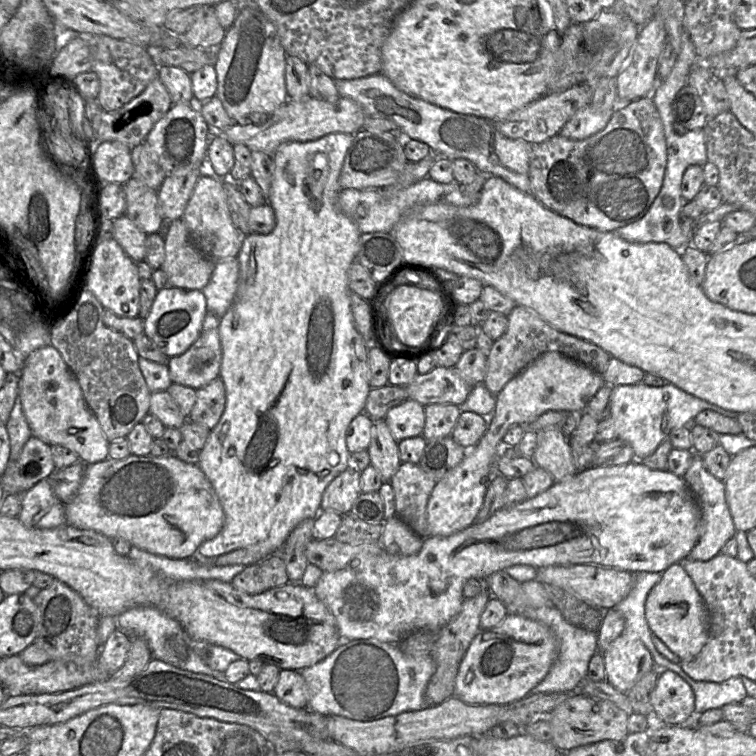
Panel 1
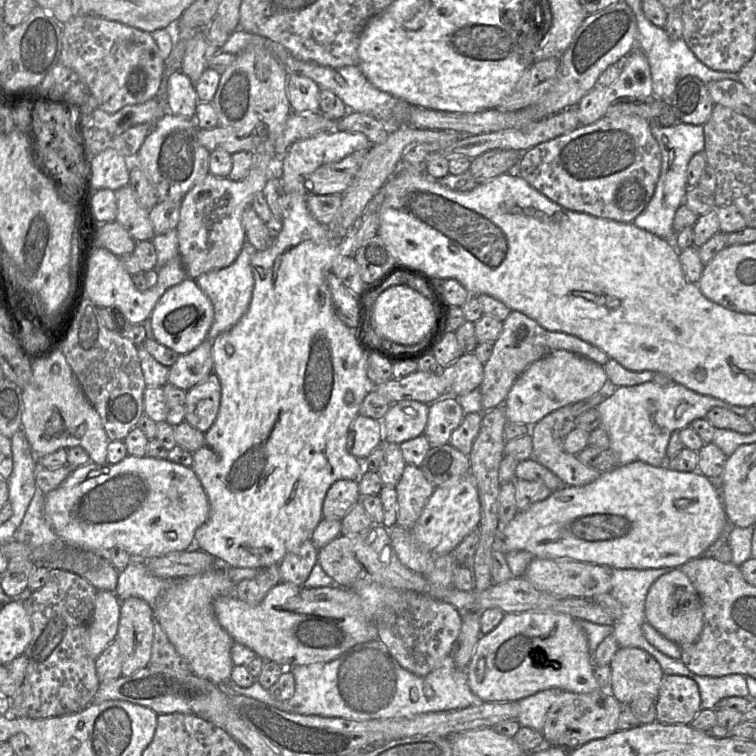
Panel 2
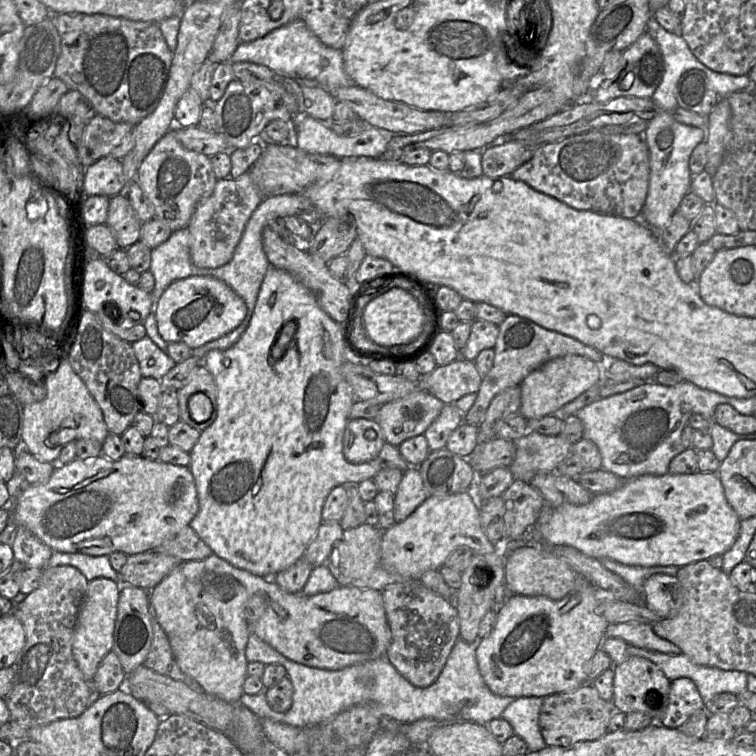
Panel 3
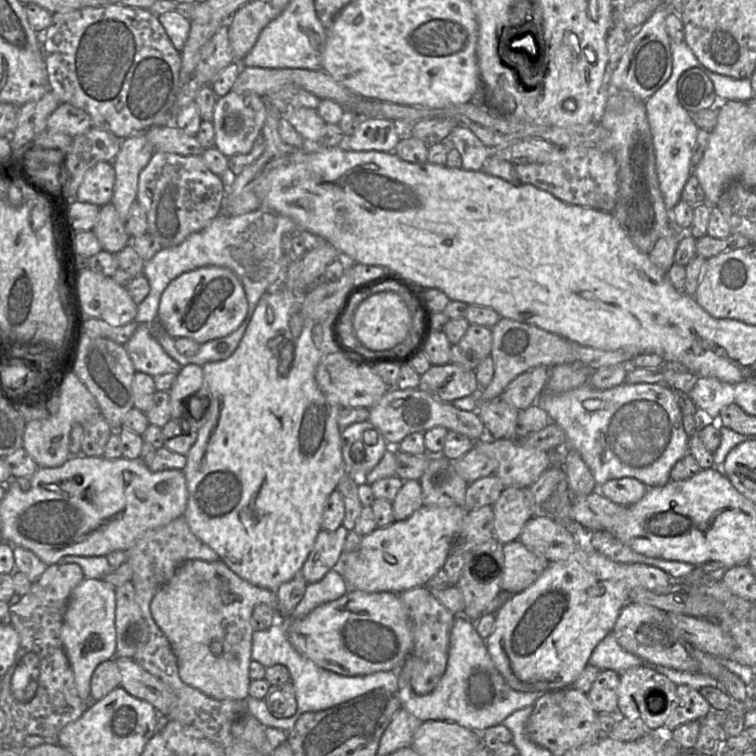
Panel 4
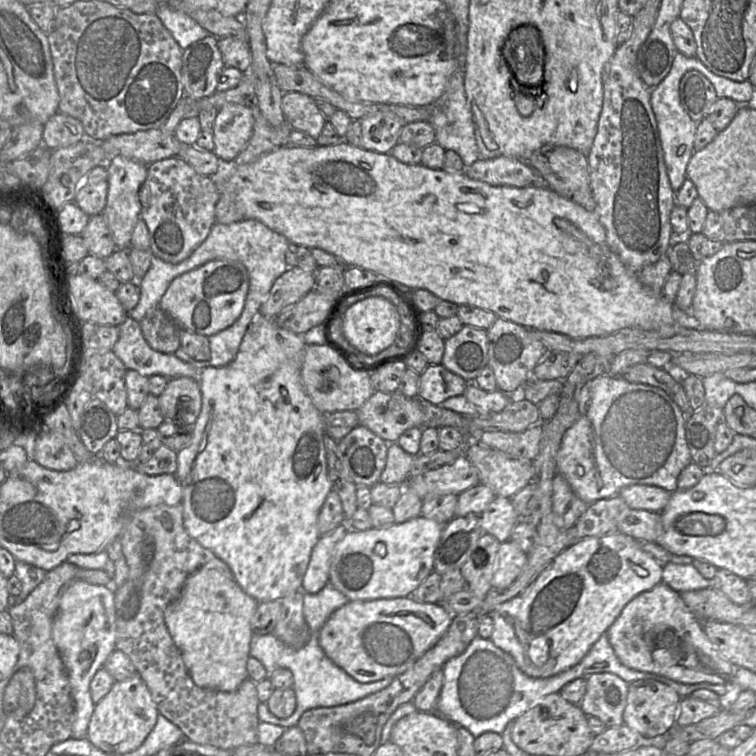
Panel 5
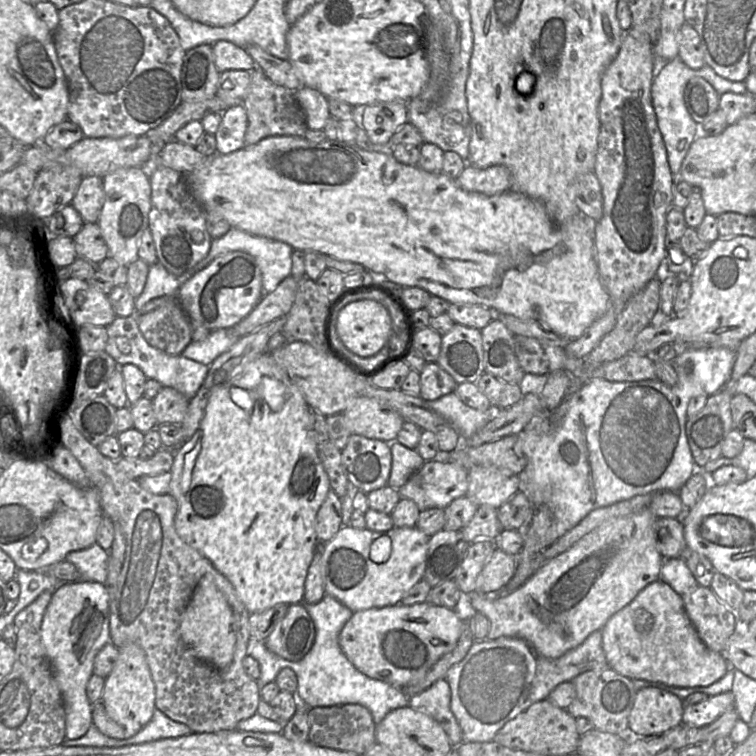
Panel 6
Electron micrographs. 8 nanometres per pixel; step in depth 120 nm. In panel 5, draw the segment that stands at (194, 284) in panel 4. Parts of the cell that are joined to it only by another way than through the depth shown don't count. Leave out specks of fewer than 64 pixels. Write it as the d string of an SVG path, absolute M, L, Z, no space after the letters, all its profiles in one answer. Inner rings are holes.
M214 260L176 277L160 300L161 308L181 329L212 336L241 316L249 289L246 267L237 261Z

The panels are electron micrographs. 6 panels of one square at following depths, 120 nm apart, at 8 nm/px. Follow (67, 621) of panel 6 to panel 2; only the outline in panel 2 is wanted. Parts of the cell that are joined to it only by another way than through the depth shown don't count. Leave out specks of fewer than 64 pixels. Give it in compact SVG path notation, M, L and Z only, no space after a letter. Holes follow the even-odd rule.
M98 590L87 637L87 650L94 659L97 659L115 640L120 615L121 601L116 594L107 590Z

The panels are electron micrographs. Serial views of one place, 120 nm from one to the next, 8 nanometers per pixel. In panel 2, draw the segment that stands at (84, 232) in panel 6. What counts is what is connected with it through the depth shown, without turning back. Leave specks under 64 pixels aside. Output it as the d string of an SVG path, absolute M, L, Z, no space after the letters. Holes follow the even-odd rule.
M127 185L115 192L118 205L116 221L136 242L152 240L155 232L149 219L149 210L139 205L134 190Z

